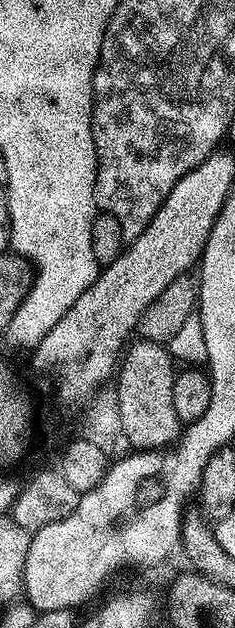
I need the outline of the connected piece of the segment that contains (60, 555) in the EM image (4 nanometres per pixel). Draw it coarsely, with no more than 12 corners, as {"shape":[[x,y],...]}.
{"shape":[[130,452],[64,520],[33,531],[24,598],[70,610],[117,566],[182,540],[178,482]]}

